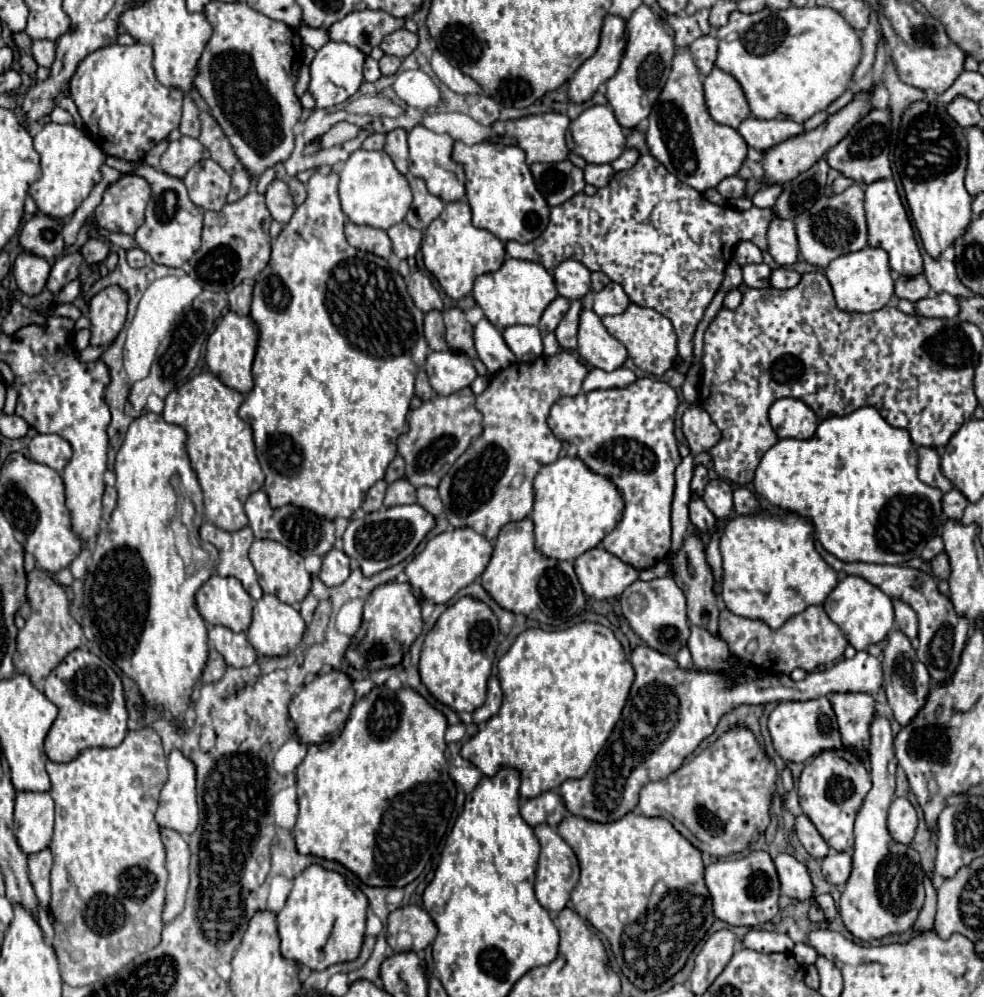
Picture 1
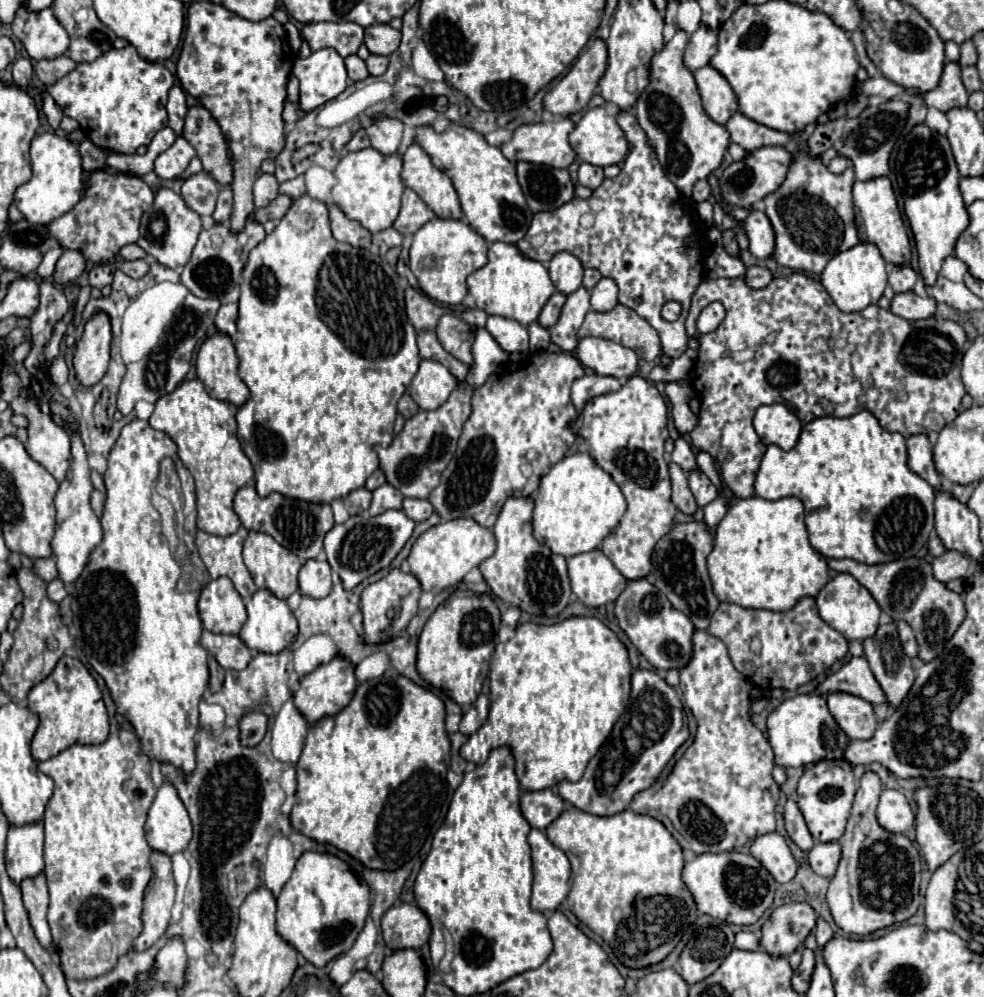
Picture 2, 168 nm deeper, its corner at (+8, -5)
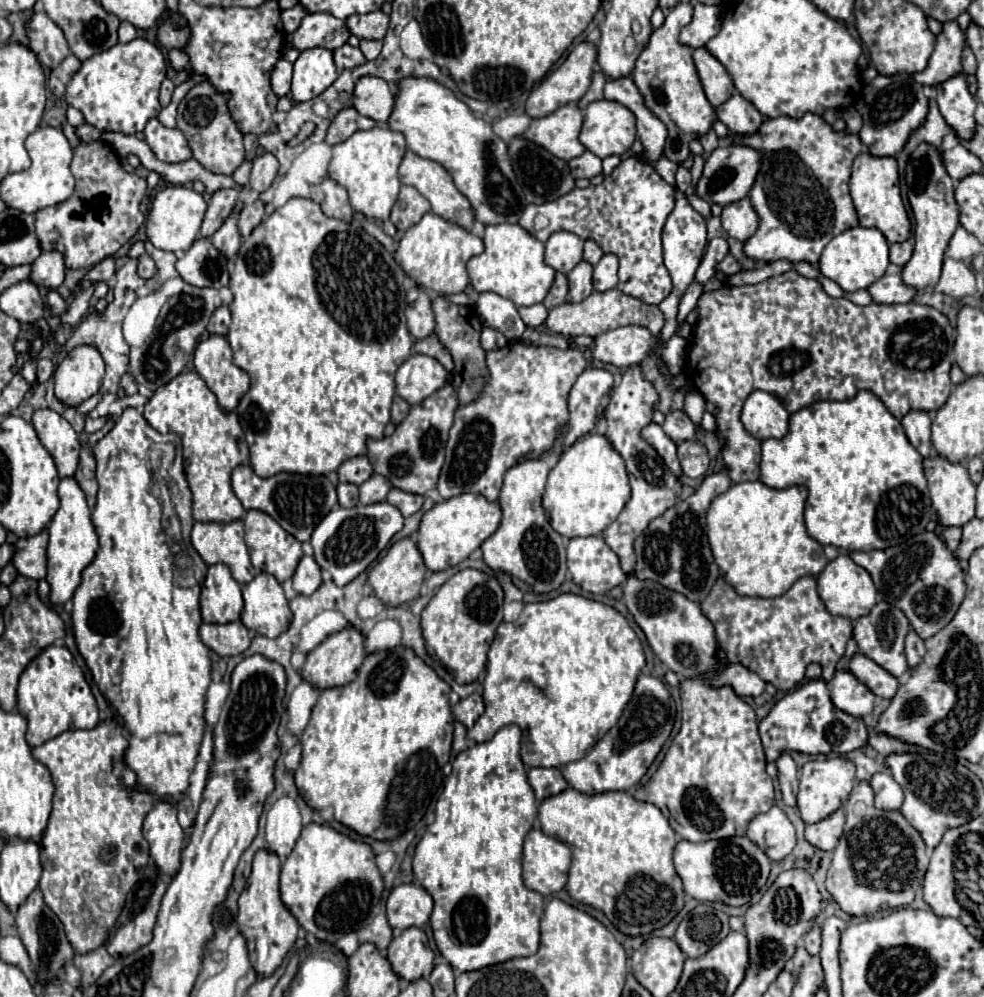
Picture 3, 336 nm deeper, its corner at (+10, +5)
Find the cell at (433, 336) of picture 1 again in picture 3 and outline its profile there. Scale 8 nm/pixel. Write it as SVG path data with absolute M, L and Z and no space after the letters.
M430 334L430 336L422 338L422 340L416 340L416 342L414 342L414 350L420 352L420 354L438 358L438 362L442 362L442 366L444 366L448 372L454 368L454 362L452 362L450 352L446 350L446 346L442 346L442 342L438 340L436 334Z

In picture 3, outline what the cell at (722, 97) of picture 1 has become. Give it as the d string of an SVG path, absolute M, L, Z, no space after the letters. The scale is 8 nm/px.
M706 48L694 50L694 64L696 64L708 102L714 108L724 104L734 94L734 84L726 68Z

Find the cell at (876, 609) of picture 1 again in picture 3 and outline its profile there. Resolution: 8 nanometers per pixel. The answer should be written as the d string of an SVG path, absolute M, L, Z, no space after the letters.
M848 554L838 556L822 570L822 574L818 576L818 596L832 616L844 616L850 620L858 620L870 614L876 604L876 588L870 574L864 568L856 566Z

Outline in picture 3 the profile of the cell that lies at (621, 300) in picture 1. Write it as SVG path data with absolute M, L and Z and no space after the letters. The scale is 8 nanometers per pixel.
M614 254L602 256L602 260L598 262L598 266L594 268L594 274L592 274L594 290L606 292L606 290L616 288L616 284L618 284L616 270L618 270L618 260L614 258Z

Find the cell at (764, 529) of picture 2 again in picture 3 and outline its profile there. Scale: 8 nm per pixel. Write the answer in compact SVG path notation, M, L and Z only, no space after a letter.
M740 482L730 486L722 496L714 498L708 510L708 544L714 554L714 560L720 568L720 576L742 596L756 598L778 598L782 596L796 580L804 576L818 576L828 560L824 556L822 544L808 536L804 526L804 504L808 490L804 486L790 486L784 490L770 488L756 482Z

